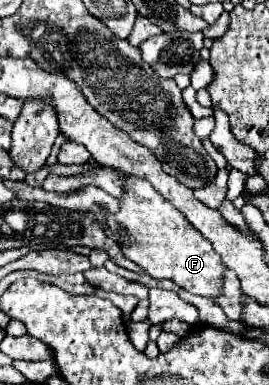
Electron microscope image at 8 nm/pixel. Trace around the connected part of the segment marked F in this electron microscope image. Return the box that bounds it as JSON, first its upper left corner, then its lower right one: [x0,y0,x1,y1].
[106,176,226,298]

